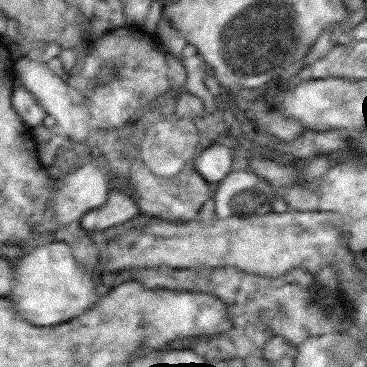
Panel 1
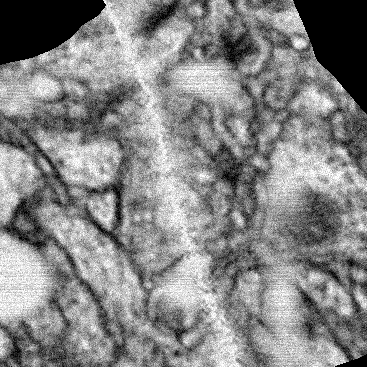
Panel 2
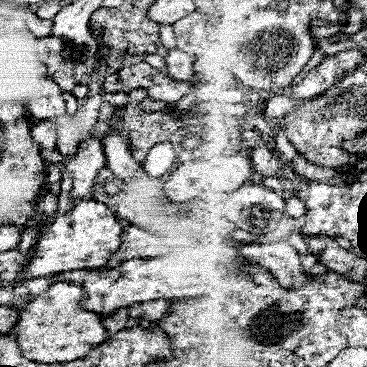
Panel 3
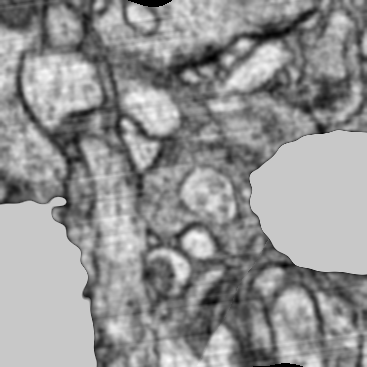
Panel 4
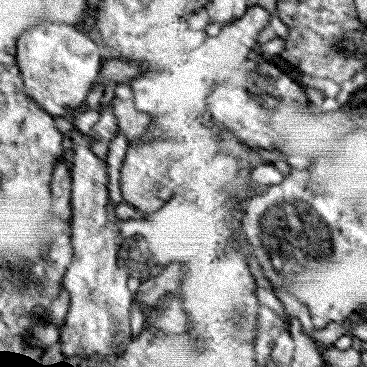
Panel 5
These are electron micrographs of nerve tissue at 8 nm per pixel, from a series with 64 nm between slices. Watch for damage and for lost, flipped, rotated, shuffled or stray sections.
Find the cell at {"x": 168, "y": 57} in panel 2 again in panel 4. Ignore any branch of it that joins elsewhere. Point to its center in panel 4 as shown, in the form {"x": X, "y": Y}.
{"x": 261, "y": 64}

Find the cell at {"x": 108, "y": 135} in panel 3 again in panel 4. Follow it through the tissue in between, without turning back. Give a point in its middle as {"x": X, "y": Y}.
{"x": 203, "y": 136}

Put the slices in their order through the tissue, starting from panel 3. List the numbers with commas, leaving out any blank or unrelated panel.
3, 2, 4, 1, 5

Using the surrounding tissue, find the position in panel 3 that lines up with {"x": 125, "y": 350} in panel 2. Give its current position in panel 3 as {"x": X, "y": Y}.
{"x": 275, "y": 270}

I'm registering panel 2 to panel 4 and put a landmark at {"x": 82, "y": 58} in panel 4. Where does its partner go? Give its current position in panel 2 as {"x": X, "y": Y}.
{"x": 7, "y": 149}

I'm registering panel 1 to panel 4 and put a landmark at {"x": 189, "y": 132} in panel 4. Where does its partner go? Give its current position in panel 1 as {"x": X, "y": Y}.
{"x": 103, "y": 160}

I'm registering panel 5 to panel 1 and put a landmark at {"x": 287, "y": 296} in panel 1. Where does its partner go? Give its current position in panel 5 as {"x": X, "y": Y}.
{"x": 45, "y": 291}

